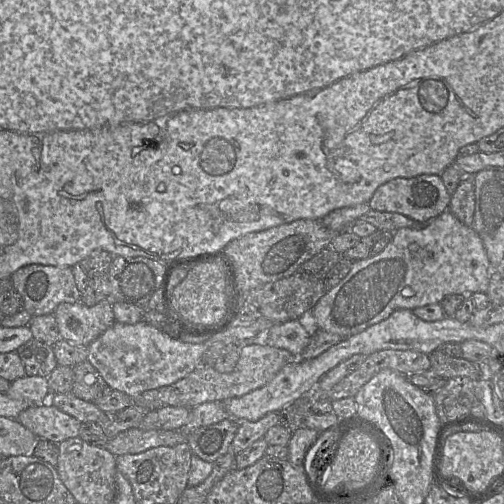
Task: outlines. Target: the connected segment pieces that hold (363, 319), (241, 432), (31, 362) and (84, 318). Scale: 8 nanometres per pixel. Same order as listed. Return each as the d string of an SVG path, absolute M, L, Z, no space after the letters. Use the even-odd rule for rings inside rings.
M446 210L428 225L401 228L378 254L354 261L349 273L311 310L318 329L350 337L388 318L395 310L439 304L452 294L486 293L492 267L473 229Z
M269 412L261 419L251 422L245 419L236 420L237 433L231 443L230 451L235 455L248 448L255 441L263 438L267 431L279 423L278 412Z
M32 338L18 348L26 375L49 377L58 366L52 347Z
M105 299L93 306L86 306L79 301L63 303L55 309L53 315L59 329L60 338L77 346L88 347L115 323L110 299Z

